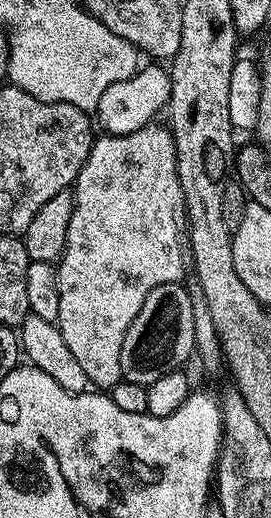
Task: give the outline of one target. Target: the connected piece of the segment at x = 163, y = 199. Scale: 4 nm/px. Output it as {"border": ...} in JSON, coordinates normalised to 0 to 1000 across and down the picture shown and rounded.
{"border":[[[550,239],[480,261],[351,264],[325,309],[303,319],[303,330],[266,361],[273,407],[251,432],[244,485],[207,514],[221,556],[221,602],[207,627],[236,649],[236,664],[251,664],[266,687],[280,687],[328,739],[384,757],[454,732],[443,672],[480,620],[524,589],[524,577],[561,564],[561,556],[624,544],[672,544],[679,537],[679,459],[657,454],[653,429],[679,392],[642,263],[609,241],[576,241]]]}

